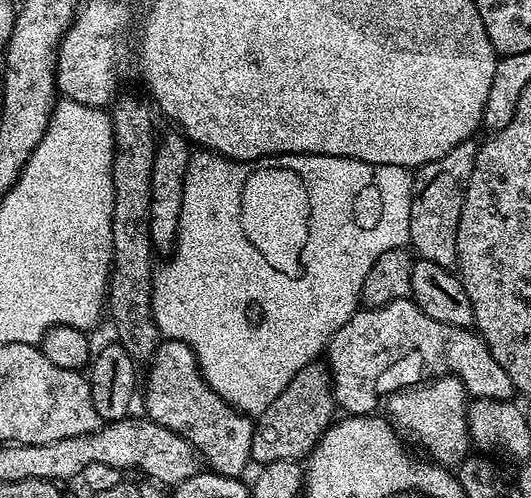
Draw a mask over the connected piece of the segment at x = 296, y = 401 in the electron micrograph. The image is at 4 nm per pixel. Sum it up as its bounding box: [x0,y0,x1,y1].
[251,364,335,464]

